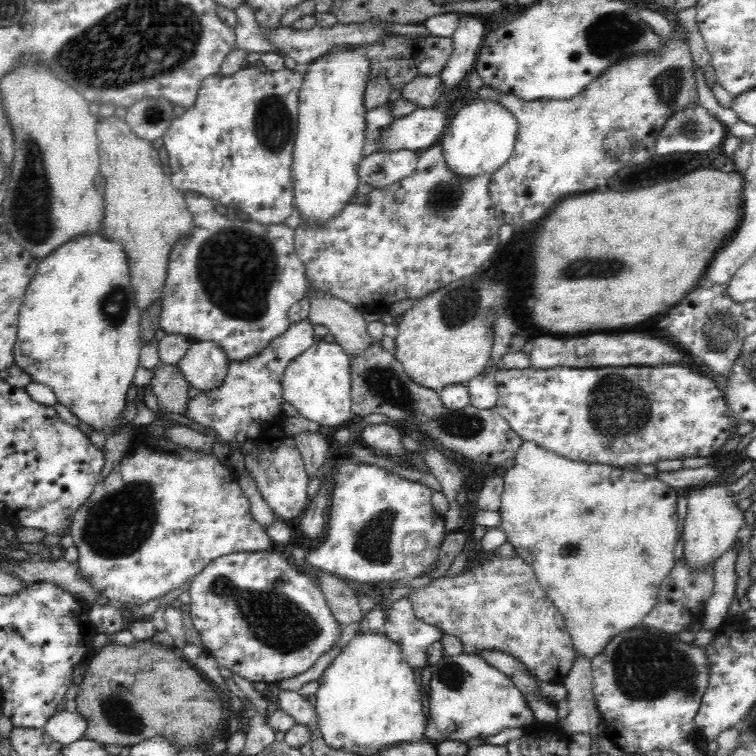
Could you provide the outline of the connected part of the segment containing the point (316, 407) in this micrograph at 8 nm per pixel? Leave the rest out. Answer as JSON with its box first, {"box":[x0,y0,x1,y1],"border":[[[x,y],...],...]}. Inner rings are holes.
{"box":[282,339,353,427],"border":[[[316,339],[310,348],[286,365],[282,378],[283,399],[292,404],[302,416],[320,426],[337,427],[346,424],[353,413],[350,359],[338,343]]]}

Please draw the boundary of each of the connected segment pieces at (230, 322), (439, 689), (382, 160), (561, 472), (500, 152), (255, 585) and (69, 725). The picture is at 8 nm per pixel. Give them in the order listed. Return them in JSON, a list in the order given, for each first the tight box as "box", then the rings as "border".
[{"box":[159,191,307,362],"border":[[[186,191],[183,193],[185,201],[187,202],[188,210],[192,213],[193,222],[190,234],[186,238],[180,239],[180,242],[172,248],[168,259],[167,278],[161,294],[161,318],[159,325],[164,330],[165,334],[182,334],[193,341],[210,341],[215,342],[226,353],[229,360],[235,362],[245,362],[248,358],[256,357],[261,353],[274,338],[278,338],[288,330],[291,323],[287,318],[290,308],[299,302],[306,294],[307,279],[305,274],[305,264],[301,262],[301,258],[296,253],[294,247],[294,238],[296,236],[295,229],[286,225],[286,223],[278,223],[277,225],[263,225],[251,219],[244,221],[237,217],[230,220],[228,216],[221,215],[216,211],[216,202],[210,198],[206,198],[194,191]]]},{"box":[430,654,536,743],"border":[[[479,654],[443,656],[430,667],[430,672],[430,718],[445,741],[466,743],[473,738],[495,736],[508,728],[525,728],[536,721],[518,686]]]},{"box":[359,149,419,187],"border":[[[408,149],[370,154],[359,164],[359,182],[373,187],[398,182],[416,170],[418,157],[419,152]]]},{"box":[500,441,678,660],"border":[[[524,441],[516,456],[516,464],[506,471],[504,478],[504,490],[500,498],[500,517],[502,530],[504,530],[509,544],[515,550],[515,554],[522,557],[535,572],[537,581],[544,589],[547,597],[561,612],[566,628],[571,636],[575,650],[579,656],[593,660],[596,654],[602,654],[604,646],[618,636],[618,634],[630,630],[643,622],[643,618],[653,609],[657,601],[657,592],[661,582],[670,574],[675,564],[674,547],[676,546],[676,532],[678,532],[678,493],[670,485],[653,475],[640,473],[631,468],[616,468],[605,464],[594,464],[580,461],[572,461],[558,453],[538,445],[534,441]]]},{"box":[438,98,518,177],"border":[[[474,98],[460,108],[438,140],[442,145],[446,165],[462,177],[473,177],[488,172],[492,174],[508,162],[518,134],[518,121],[506,106],[494,98]]]},{"box":[190,551,342,683],"border":[[[268,551],[260,552],[245,552],[245,553],[232,553],[226,556],[215,558],[212,562],[208,563],[201,571],[193,577],[190,588],[190,616],[196,628],[196,632],[200,634],[202,644],[209,654],[213,655],[216,664],[222,668],[228,668],[234,673],[237,673],[240,678],[246,678],[252,682],[265,682],[265,683],[278,683],[286,678],[292,678],[297,674],[306,672],[312,665],[328,651],[340,639],[342,626],[335,622],[330,609],[327,607],[326,599],[322,591],[313,583],[311,578],[304,573],[300,573],[295,566],[291,566],[280,553],[273,553]]]},{"box":[44,710,87,746],"border":[[[62,710],[49,719],[44,730],[54,741],[67,746],[86,738],[87,720],[78,710],[72,713]]]}]

